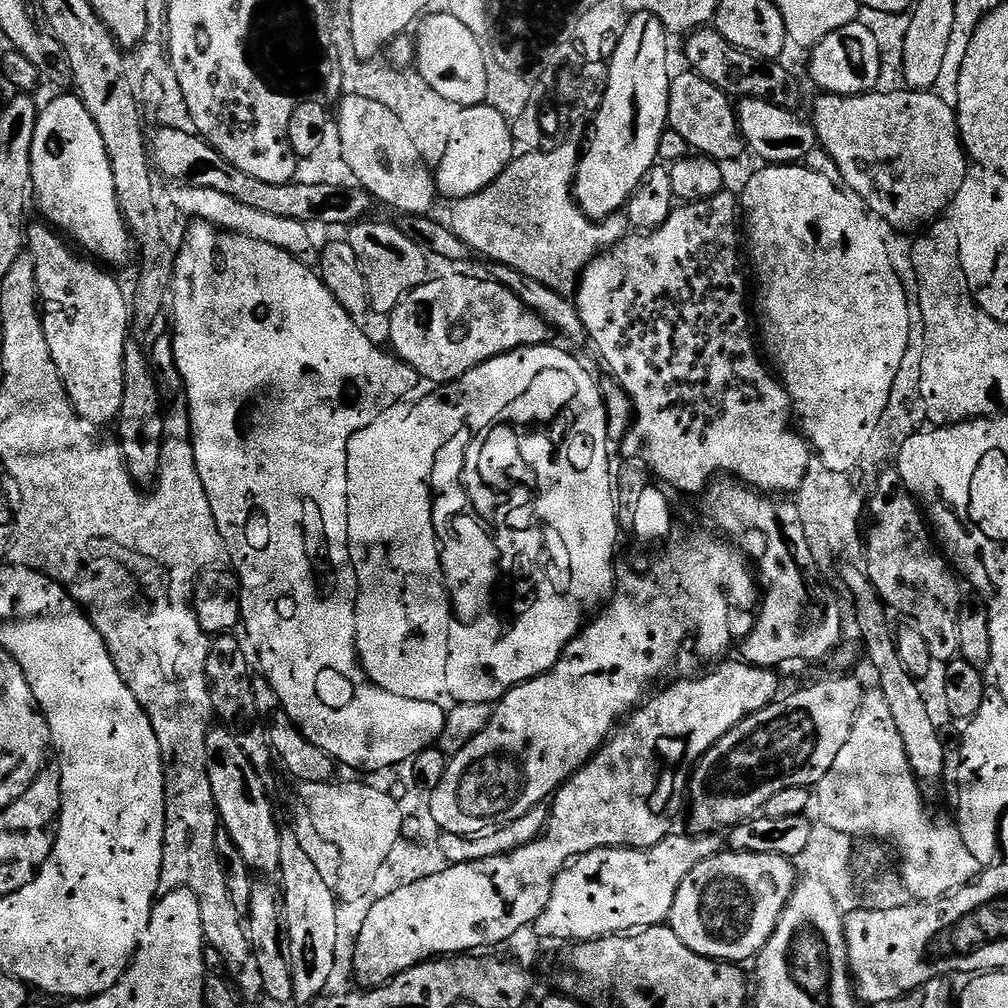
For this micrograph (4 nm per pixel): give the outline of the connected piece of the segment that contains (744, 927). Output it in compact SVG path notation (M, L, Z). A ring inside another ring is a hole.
M722 850L717 856L706 858L706 862L698 862L690 874L678 886L678 894L674 898L670 926L694 954L709 956L711 960L725 962L751 961L759 956L761 950L770 942L788 900L792 897L798 883L796 868L791 859L778 854L754 854L753 852L734 852Z

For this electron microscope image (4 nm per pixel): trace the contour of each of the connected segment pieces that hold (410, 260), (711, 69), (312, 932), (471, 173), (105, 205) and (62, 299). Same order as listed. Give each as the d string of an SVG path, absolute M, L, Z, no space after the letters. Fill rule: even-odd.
M368 218L347 229L346 241L353 248L360 264L362 274L365 276L366 286L369 288L369 309L373 313L384 312L391 314L393 310L415 288L429 279L429 257L402 234L402 230L395 224L383 224L377 218Z
M714 28L695 31L688 39L689 67L732 98L760 99L794 112L802 104L802 86L797 76L774 60L758 59L753 53L734 47Z
M281 831L280 841L282 851L279 855L278 883L286 902L286 918L290 918L290 954L294 962L292 998L297 1005L311 1006L329 991L337 945L338 899L336 889L326 886L313 860L302 850L296 833Z
M491 103L475 104L472 108L461 108L454 122L453 134L450 136L449 146L446 148L445 157L440 164L435 165L436 190L441 197L449 196L449 201L455 202L478 194L490 182L494 182L506 170L506 166L514 159L514 141L512 138L512 125L509 117L504 117L496 108L491 108Z
M56 95L45 108L43 105L39 109L36 117L32 143L34 200L36 196L44 211L43 219L71 237L89 257L105 265L120 264L128 256L130 233L116 200L114 174L102 134L79 96Z
M39 222L26 232L26 252L32 258L40 324L46 334L46 346L52 355L54 366L68 391L68 401L76 407L76 413L89 425L112 424L120 419L124 379L122 358L124 347L130 343L130 300L120 289L120 284L95 259L81 254L55 227Z

